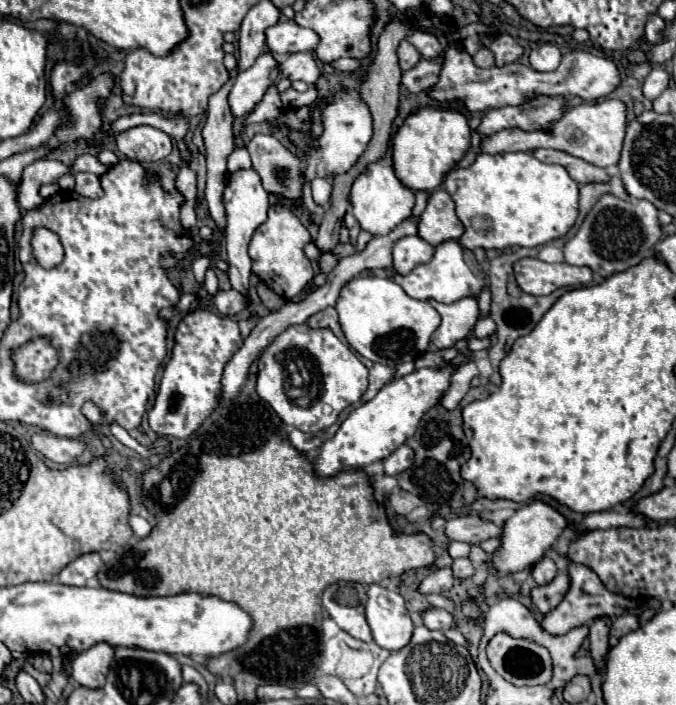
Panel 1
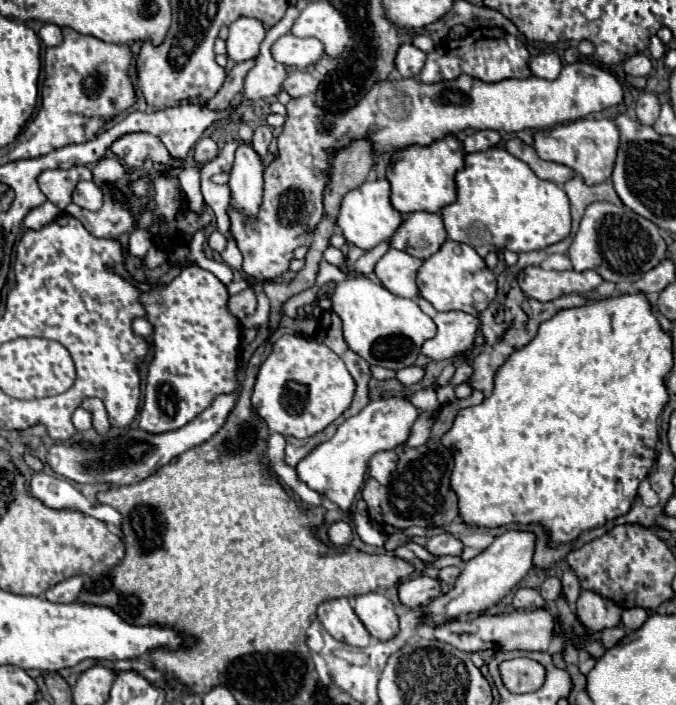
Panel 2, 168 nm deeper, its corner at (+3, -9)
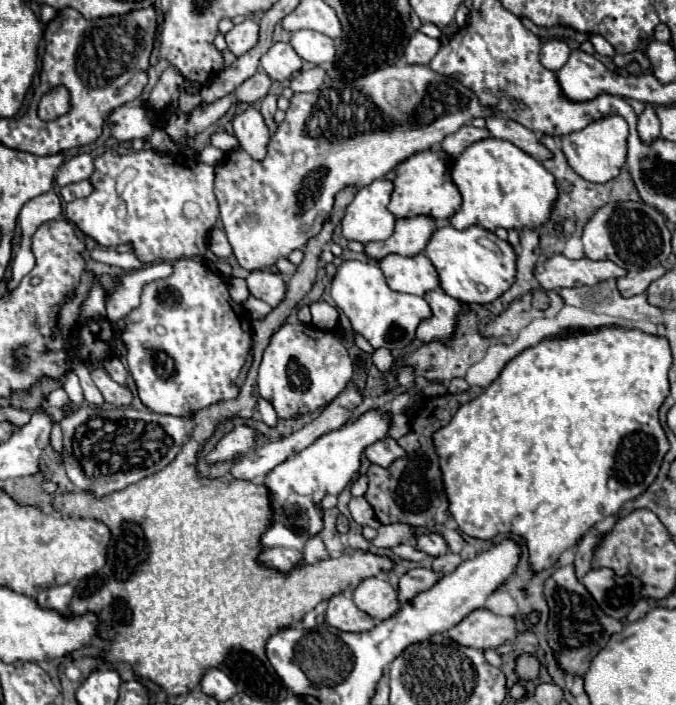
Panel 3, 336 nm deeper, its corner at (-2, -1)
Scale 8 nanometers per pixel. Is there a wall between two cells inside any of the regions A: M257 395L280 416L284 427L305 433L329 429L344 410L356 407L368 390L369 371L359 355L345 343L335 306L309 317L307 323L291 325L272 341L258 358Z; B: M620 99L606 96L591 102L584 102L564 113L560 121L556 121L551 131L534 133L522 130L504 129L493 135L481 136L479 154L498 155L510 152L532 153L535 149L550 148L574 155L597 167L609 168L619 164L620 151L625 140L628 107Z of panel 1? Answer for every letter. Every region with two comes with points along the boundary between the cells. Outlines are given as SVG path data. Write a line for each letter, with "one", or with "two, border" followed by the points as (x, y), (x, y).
A: two, border (306, 323), (313, 327), (329, 328), (344, 342)
B: one

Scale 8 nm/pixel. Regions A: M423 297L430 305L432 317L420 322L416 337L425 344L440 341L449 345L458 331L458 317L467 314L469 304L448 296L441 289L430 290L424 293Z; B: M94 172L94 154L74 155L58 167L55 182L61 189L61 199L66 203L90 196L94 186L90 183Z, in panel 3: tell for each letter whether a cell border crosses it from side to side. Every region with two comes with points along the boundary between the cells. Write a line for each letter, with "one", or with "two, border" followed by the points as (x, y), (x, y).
A: one
B: two, border (88, 179), (67, 183), (60, 188)

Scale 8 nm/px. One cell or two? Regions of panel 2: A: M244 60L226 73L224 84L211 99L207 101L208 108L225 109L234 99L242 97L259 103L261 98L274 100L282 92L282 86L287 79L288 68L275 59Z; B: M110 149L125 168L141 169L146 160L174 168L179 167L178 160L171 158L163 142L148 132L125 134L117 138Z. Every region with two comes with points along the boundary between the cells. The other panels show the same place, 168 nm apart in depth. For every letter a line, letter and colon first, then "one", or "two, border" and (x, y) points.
A: two, border (255, 59), (244, 78), (241, 96)
B: one

